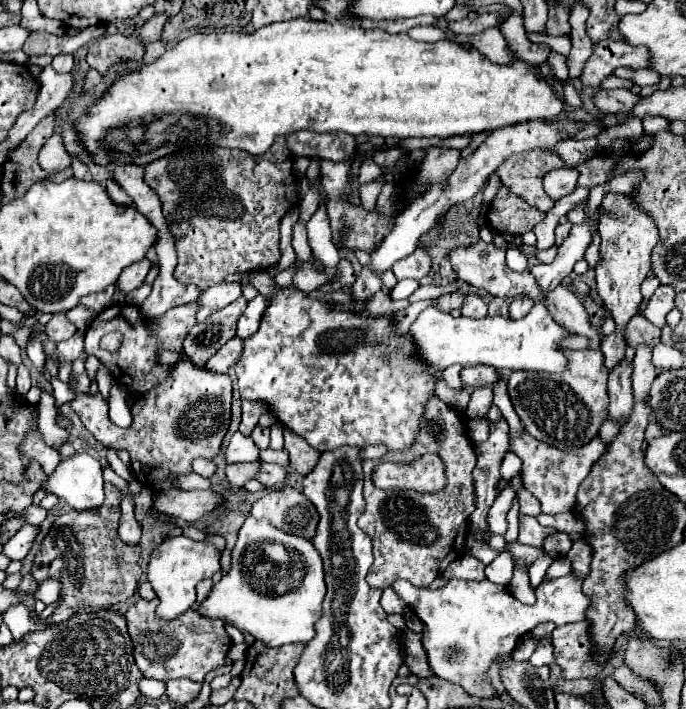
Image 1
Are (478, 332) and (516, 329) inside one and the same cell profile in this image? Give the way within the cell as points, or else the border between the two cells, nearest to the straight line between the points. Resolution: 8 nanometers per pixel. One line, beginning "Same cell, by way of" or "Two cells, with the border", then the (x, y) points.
Same cell, by way of (496, 331)

